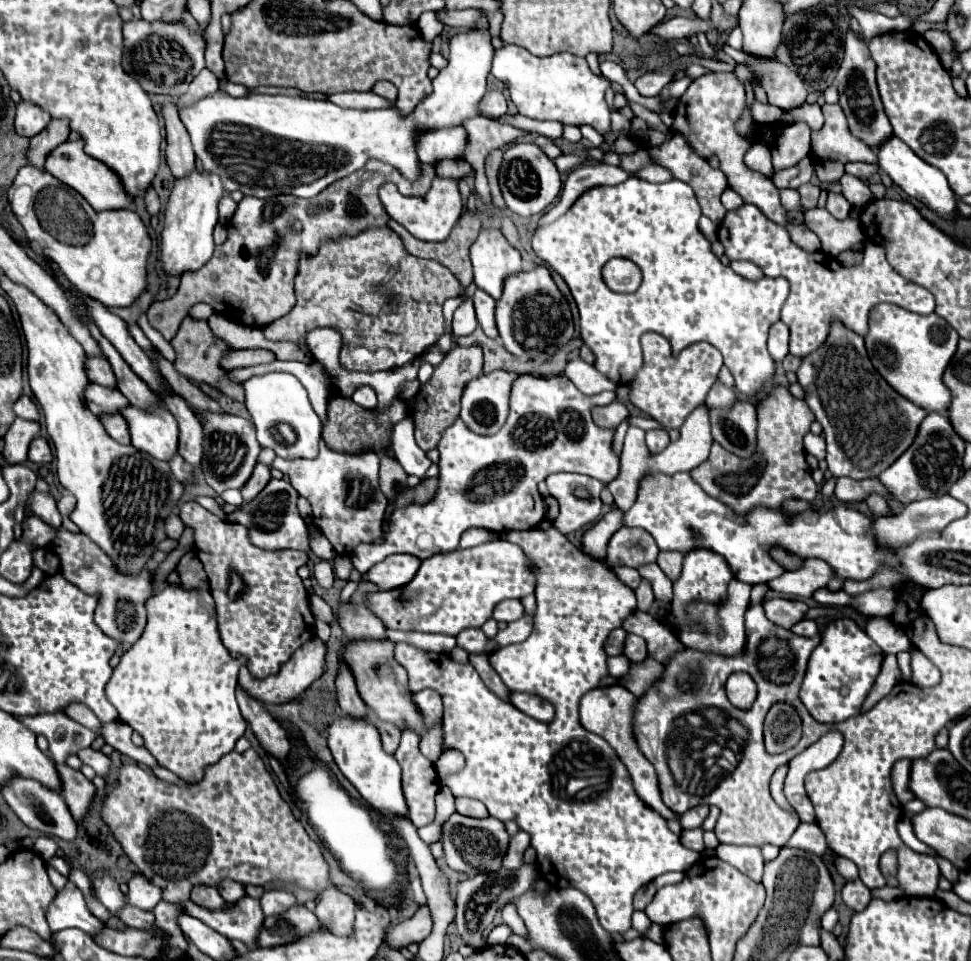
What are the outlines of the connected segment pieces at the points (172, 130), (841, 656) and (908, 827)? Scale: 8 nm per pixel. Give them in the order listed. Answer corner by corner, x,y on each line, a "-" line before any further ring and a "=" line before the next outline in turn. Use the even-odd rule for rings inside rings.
174,102
162,104
162,116
166,126
166,162
174,178
186,178
186,174
194,172
196,168
196,156
188,130
178,118
178,108
=
848,618
830,622
822,630
820,646
810,656
808,670
800,688
800,700
810,716
822,724
834,724
860,714
860,706
880,672
882,658
884,652
878,650
878,646
862,628
856,626
856,622
=
902,814
896,826
898,826
898,834
900,834
902,842
904,842
908,848
912,848
912,850
916,850
916,852
922,852
922,854
936,854
936,852
932,852
924,842
920,842
920,840
916,838
916,834
914,834
914,830
912,830
912,824
910,824
910,818
906,818
906,816

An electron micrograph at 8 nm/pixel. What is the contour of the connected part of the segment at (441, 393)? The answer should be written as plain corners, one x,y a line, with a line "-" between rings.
456,346
434,368
432,378
422,386
422,390
418,392
412,404
416,406
414,408
414,434
416,434
416,444
420,448
424,450
436,448
440,432
446,430
446,426
450,426
450,422
454,422
454,418
458,418
460,414
460,394
458,392
464,390
466,382
480,376
480,372
482,372
482,348
480,346
470,346
470,348

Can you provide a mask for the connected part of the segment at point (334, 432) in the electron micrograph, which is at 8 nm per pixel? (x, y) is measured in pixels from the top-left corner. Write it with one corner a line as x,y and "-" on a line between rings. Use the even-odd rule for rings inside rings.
332,396
328,400
328,418
322,424
322,438
332,450
358,452
372,448
384,452
390,446
390,426
394,426
394,422
400,422
402,418
406,418
406,404
400,398
396,398
394,404
390,404
390,408
386,410
366,410
352,398

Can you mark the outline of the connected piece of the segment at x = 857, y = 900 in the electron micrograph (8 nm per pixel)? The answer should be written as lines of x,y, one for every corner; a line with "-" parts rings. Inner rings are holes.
848,880
844,886
844,904
854,912
862,912
872,900
872,892
862,884
862,880

